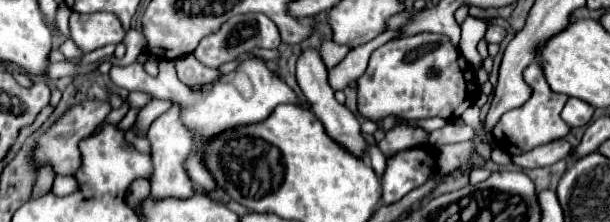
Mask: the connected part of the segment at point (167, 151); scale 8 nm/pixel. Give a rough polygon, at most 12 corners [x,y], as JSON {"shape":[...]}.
{"shape":[[172,107],[148,129],[150,197],[196,195],[184,171],[192,133]]}

